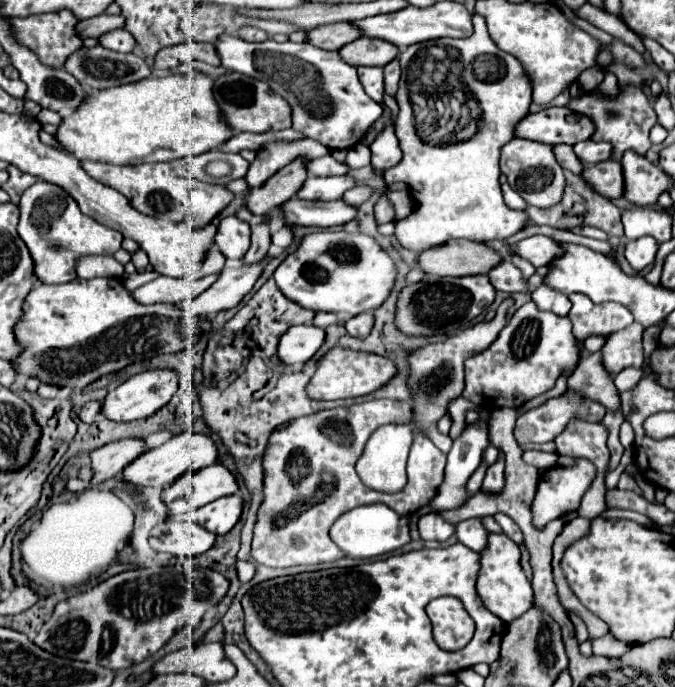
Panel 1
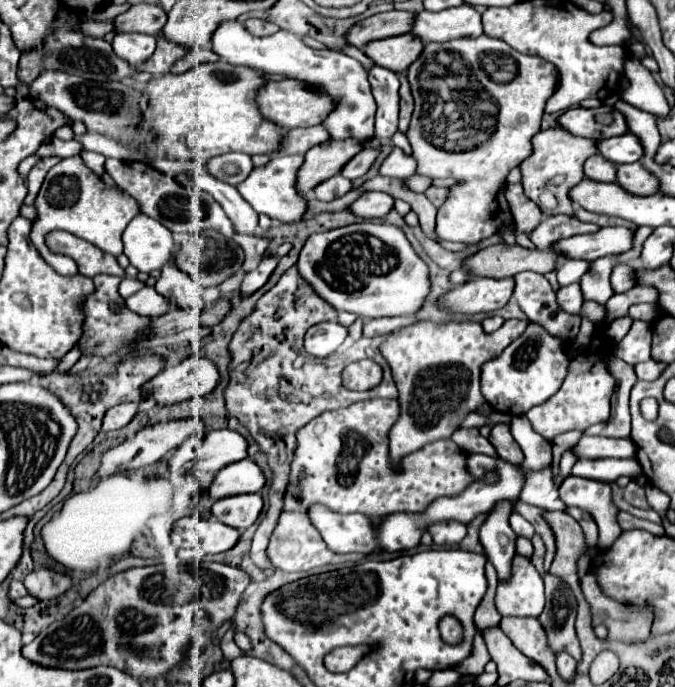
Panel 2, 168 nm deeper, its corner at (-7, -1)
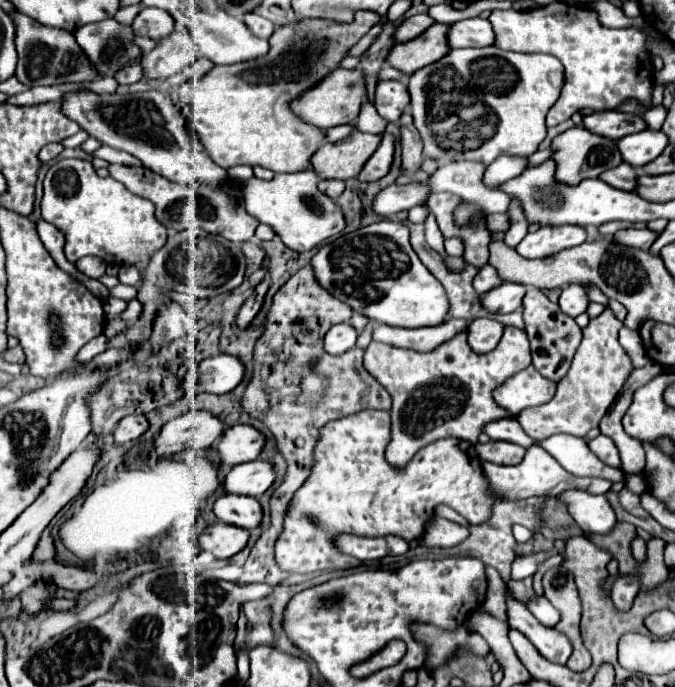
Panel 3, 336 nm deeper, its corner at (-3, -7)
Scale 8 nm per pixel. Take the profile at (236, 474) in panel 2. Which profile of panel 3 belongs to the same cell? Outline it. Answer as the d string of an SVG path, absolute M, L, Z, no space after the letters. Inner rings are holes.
M262 459L240 463L232 467L232 471L226 475L224 487L226 493L234 495L250 495L250 497L260 497L276 479L274 465Z

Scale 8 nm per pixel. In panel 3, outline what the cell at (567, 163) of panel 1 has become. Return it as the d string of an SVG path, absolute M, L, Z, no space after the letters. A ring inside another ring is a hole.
M622 163L620 167L614 167L610 171L604 171L600 175L602 181L606 181L608 185L622 189L622 191L634 191L636 189L636 181L638 181L640 171L630 167L630 163Z

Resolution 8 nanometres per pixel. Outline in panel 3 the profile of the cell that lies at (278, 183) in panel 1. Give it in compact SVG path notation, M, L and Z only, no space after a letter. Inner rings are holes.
M354 131L350 137L324 143L316 155L312 157L312 167L324 179L350 179L356 177L366 159L378 149L382 135L366 135L362 131Z

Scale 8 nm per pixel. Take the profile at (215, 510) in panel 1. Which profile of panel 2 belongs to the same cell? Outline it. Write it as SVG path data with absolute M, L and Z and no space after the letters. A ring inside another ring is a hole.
M234 495L218 499L212 505L212 517L224 525L232 525L238 531L248 529L262 509L262 497L254 495Z

